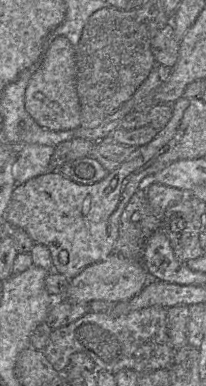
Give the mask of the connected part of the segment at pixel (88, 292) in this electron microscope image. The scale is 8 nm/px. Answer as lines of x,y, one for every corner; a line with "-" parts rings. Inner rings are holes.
114,253
106,261
86,267
71,279
64,296
56,300
87,305
94,301
119,303
138,295
150,280
150,275
142,262
132,261

